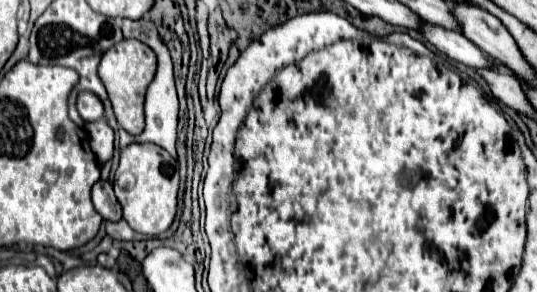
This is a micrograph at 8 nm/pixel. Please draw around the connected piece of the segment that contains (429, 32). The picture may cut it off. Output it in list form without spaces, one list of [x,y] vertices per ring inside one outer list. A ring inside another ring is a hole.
[[[423,22],[423,28],[419,28],[419,34],[433,44],[439,52],[447,54],[449,58],[463,62],[471,68],[489,68],[489,58],[473,44],[469,42],[461,32],[447,32],[447,28],[439,28],[437,24]]]

